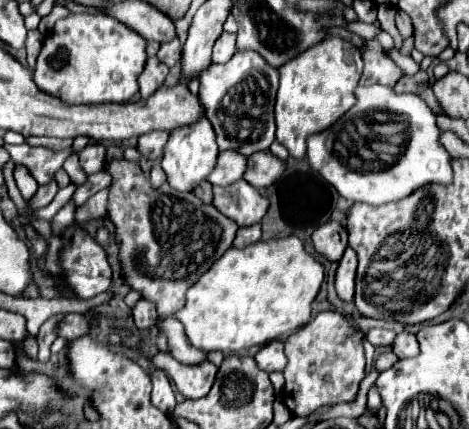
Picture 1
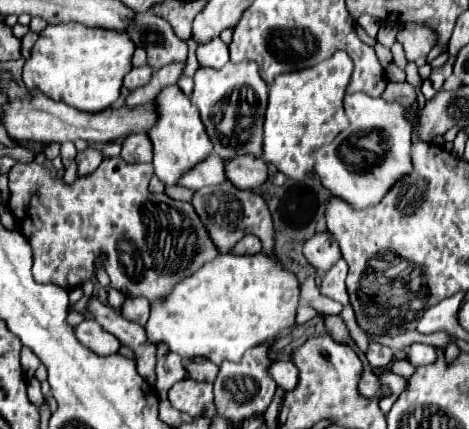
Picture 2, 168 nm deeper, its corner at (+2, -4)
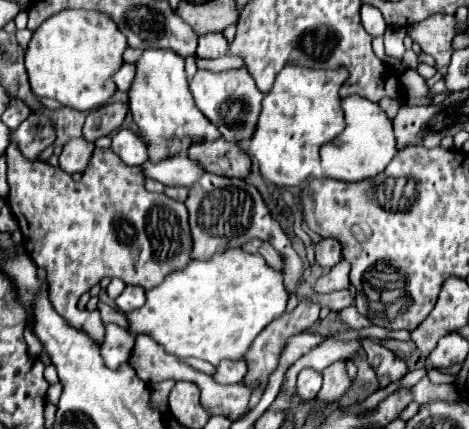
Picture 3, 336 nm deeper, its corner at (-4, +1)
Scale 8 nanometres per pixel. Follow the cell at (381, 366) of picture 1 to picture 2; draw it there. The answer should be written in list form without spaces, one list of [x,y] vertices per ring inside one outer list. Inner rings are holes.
[[[408,360],[395,361],[393,367],[391,367],[393,373],[406,378],[411,377],[415,370],[416,368]]]

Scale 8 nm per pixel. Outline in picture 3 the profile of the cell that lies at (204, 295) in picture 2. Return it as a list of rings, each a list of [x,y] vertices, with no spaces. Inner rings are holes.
[[[228,248],[220,254],[214,254],[208,260],[192,260],[186,270],[178,270],[168,274],[164,282],[146,292],[146,304],[128,318],[128,330],[132,334],[150,334],[156,342],[178,358],[194,356],[206,360],[210,364],[218,364],[220,360],[240,358],[246,354],[254,338],[276,318],[286,312],[288,304],[288,290],[282,284],[282,274],[266,264],[260,254],[244,252],[242,248]]]

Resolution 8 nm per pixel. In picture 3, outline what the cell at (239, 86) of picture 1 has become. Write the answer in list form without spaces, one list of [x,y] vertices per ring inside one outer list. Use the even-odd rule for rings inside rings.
[[[246,66],[224,70],[224,72],[210,72],[210,70],[198,70],[196,76],[190,80],[190,92],[194,96],[196,106],[202,110],[202,114],[220,130],[222,138],[238,144],[240,148],[248,150],[250,140],[256,132],[260,106],[264,100],[264,92],[256,86],[256,80],[248,72]]]

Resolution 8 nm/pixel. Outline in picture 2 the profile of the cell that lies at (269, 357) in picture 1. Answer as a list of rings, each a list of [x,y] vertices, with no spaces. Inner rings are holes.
[[[274,361],[270,365],[270,375],[286,391],[294,391],[298,385],[298,369],[292,361]]]

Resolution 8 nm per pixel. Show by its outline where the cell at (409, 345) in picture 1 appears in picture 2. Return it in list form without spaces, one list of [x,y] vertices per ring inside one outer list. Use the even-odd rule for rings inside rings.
[[[414,343],[408,349],[408,359],[412,365],[430,365],[436,359],[436,349],[432,345],[422,345],[422,343]]]

